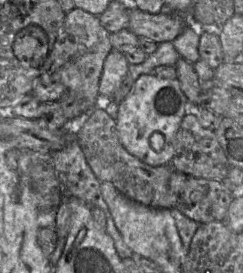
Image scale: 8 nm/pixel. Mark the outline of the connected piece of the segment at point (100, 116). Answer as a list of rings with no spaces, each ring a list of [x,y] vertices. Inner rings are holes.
[[[95,109],[81,126],[71,128],[87,163],[100,182],[111,182],[130,200],[152,208],[171,208],[170,165],[151,166],[131,155],[122,145],[117,123],[104,109]]]

